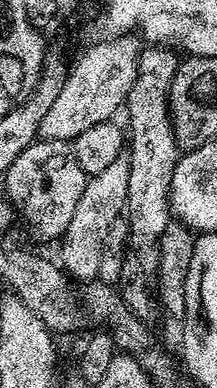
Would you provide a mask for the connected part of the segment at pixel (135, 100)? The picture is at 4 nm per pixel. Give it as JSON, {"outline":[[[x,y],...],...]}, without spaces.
{"outline":[[[152,45],[141,50],[138,73],[126,104],[126,131],[130,136],[126,143],[129,165],[126,219],[128,217],[132,247],[137,251],[133,252],[138,256],[141,267],[148,273],[155,272],[160,265],[160,238],[170,222],[168,194],[176,163],[182,154],[182,149],[176,144],[172,118],[168,112],[168,90],[176,76],[177,66],[178,55],[175,50],[163,45]]]}

